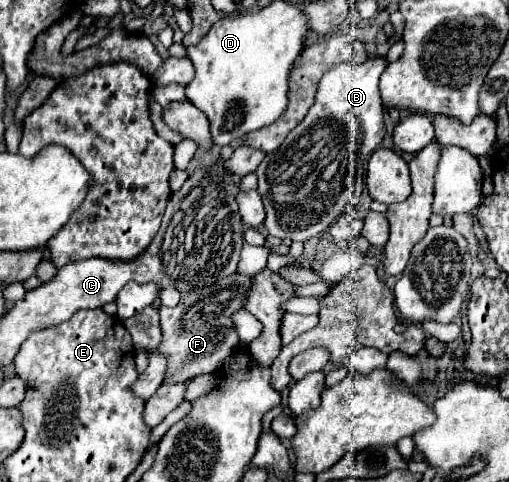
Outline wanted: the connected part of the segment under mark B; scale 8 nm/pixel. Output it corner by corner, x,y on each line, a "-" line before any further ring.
370,58
360,66
338,64
328,70
318,82
316,102
310,108
308,116
288,134
284,144
272,154
266,154
258,166
258,194
262,196
266,208
264,226
268,234
282,240
290,238
292,242
306,242
324,230
346,210
352,202
356,204
362,194
362,164
378,148
384,138
384,106
378,92
378,78
386,68
384,58

